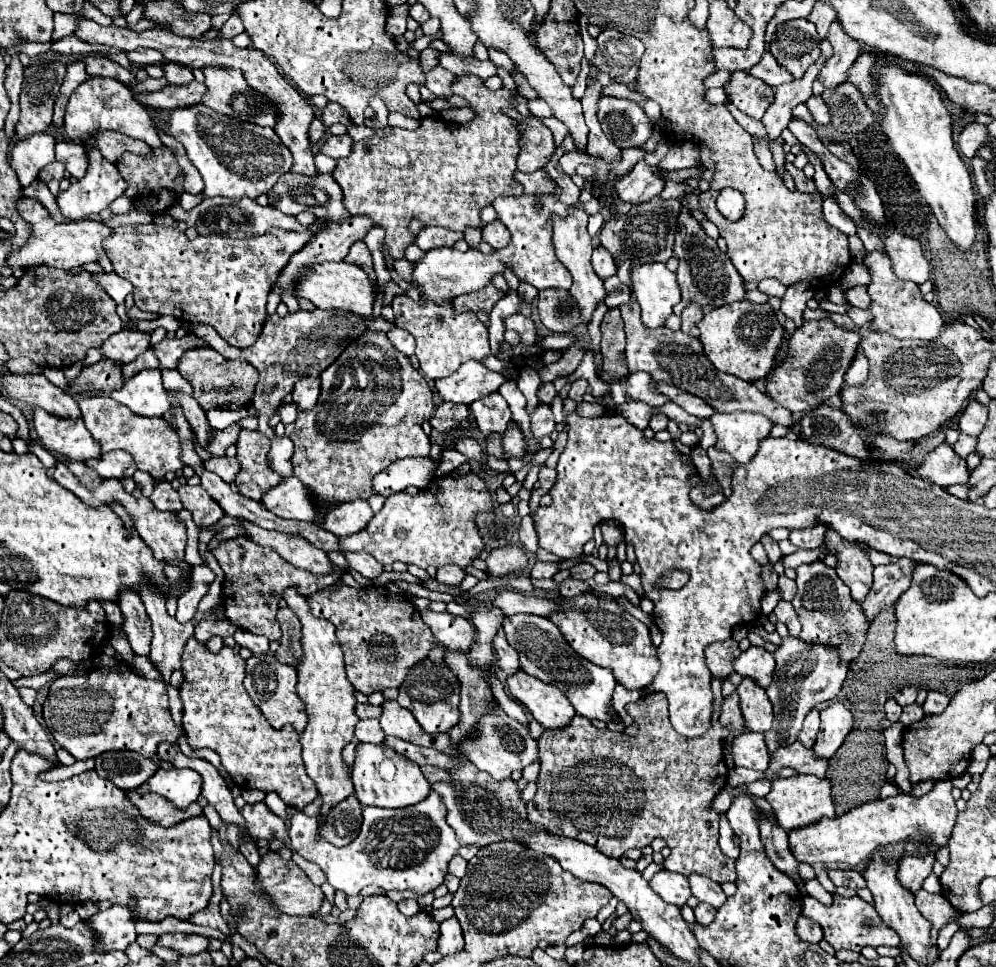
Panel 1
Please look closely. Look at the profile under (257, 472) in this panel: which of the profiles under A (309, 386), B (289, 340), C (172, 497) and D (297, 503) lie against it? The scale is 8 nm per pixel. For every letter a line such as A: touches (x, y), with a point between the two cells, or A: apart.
A: apart
B: touches (263, 433)
C: apart
D: touches (269, 488)

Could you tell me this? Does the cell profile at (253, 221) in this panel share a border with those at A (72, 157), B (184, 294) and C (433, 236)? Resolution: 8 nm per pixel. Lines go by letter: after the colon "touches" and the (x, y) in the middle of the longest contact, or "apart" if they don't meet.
A: apart
B: touches (256, 235)
C: apart

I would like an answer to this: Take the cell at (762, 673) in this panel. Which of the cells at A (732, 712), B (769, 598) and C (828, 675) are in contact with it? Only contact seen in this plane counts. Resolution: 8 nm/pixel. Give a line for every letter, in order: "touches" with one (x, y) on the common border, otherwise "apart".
A: apart
B: apart
C: touches (773, 672)

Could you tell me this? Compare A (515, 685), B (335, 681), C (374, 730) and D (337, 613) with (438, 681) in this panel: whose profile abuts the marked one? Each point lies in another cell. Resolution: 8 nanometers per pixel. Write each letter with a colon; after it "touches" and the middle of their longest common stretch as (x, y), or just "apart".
A: apart
B: apart
C: apart
D: touches (408, 670)

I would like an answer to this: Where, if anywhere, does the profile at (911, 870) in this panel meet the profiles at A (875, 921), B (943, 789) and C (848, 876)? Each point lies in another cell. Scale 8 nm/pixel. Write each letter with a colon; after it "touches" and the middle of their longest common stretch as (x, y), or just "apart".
A: apart
B: touches (914, 852)
C: apart

